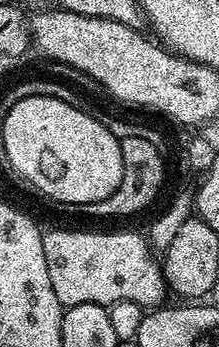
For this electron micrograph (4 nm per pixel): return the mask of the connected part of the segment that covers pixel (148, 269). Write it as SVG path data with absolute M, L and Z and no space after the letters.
M45 230L43 237L50 285L54 285L54 293L58 293L58 301L62 304L111 305L127 301L156 305L166 292L161 264L141 232L139 235L136 231Z

